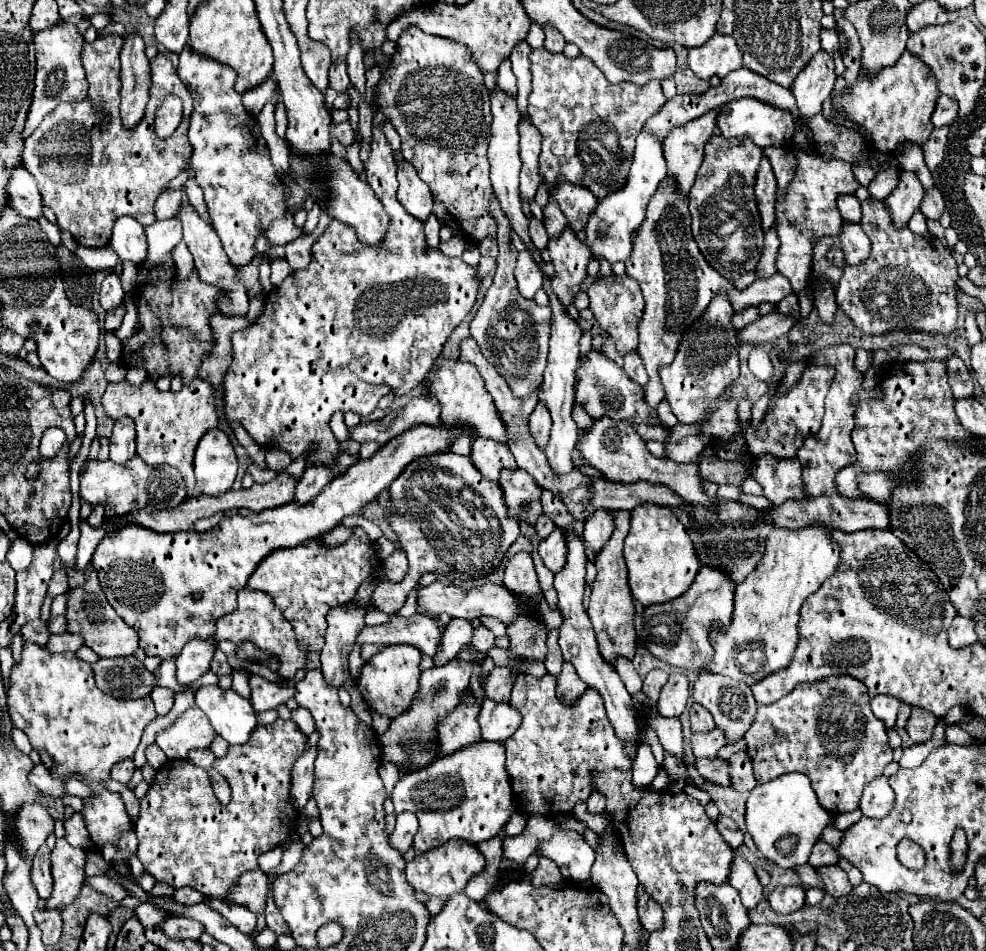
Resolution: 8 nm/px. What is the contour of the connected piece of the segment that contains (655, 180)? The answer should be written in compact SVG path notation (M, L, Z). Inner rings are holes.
M641 131L637 137L637 147L633 153L625 185L619 191L605 195L597 203L595 211L589 215L589 221L585 225L585 235L587 235L585 243L591 249L593 259L607 259L609 263L617 263L617 261L627 261L631 257L631 235L643 223L647 203L665 175L667 175L667 165L661 153L661 143L653 135Z

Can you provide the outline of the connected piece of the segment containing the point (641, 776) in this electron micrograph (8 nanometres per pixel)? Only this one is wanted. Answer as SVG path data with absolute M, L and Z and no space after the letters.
M647 743L639 745L637 759L633 761L633 765L635 765L633 767L633 781L635 781L635 785L651 783L655 779L655 775L657 775L657 769L659 769L659 765L657 765L653 753L651 753L651 747Z

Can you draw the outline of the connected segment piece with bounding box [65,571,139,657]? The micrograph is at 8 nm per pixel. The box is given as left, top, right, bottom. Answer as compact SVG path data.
M89 573L85 585L71 589L67 599L67 625L71 633L79 633L85 639L85 645L89 645L99 657L119 657L119 655L133 655L139 649L139 635L133 627L129 627L109 605L105 599L105 593L99 587L97 573Z

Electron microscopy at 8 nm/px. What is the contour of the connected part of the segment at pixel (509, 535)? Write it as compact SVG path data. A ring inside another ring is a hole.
M451 451L433 453L411 461L397 479L407 479L405 497L399 499L391 493L393 509L387 511L385 519L397 535L397 543L407 553L409 571L401 583L385 580L374 590L370 603L385 613L399 611L409 591L417 587L419 577L427 571L443 575L449 581L477 579L491 573L519 535L519 523L505 513L499 483L485 479L469 457Z

